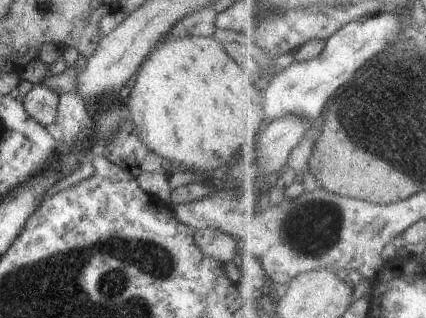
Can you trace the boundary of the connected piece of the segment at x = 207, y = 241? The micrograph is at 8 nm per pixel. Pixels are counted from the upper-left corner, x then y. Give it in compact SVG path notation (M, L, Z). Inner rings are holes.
M195 229L193 237L196 246L204 255L218 259L223 264L238 254L237 239L222 231Z

